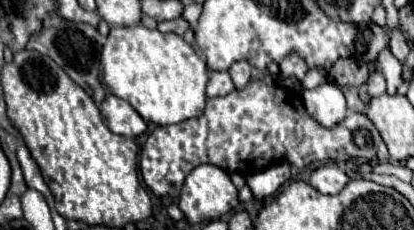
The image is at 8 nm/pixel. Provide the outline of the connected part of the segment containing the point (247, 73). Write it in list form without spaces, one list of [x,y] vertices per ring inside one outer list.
[[[245,60],[233,62],[231,68],[229,68],[229,74],[231,74],[231,78],[233,78],[235,88],[243,88],[243,86],[249,82],[249,78],[251,78],[251,66],[249,66],[249,62],[245,62]]]

